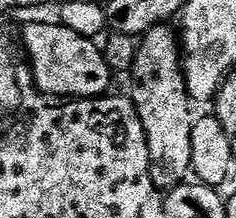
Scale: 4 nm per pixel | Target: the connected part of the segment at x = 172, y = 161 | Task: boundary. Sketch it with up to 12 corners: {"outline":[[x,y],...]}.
{"outline":[[177,32],[139,38],[130,96],[153,190],[191,174],[193,116]]}

